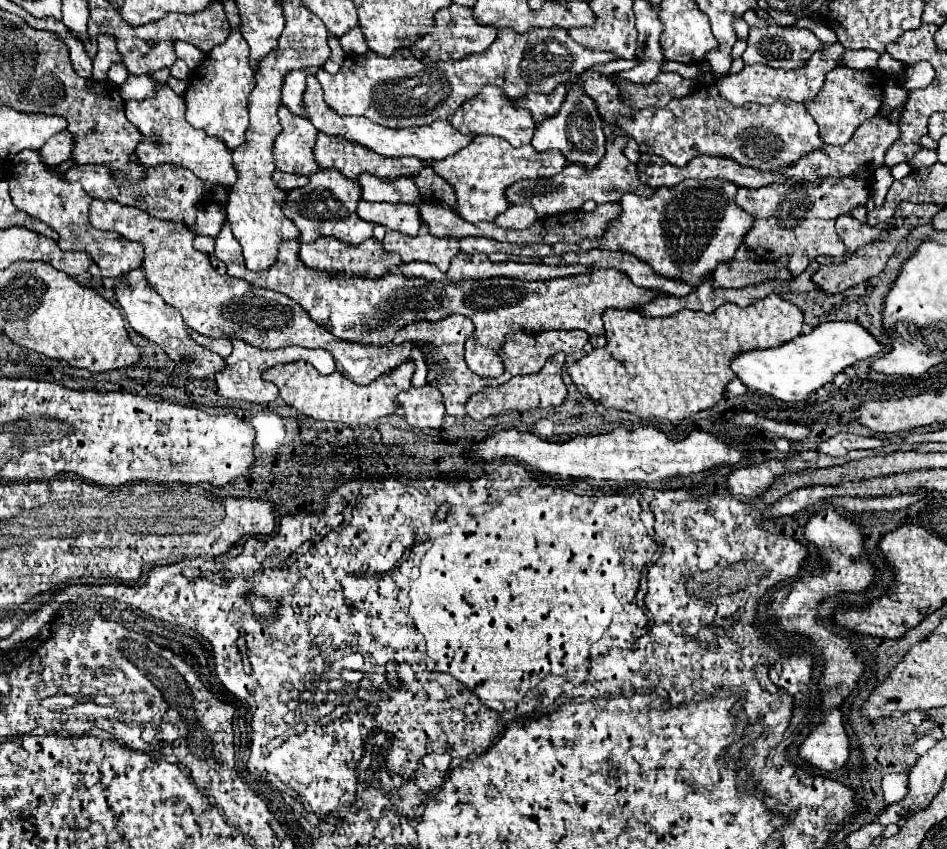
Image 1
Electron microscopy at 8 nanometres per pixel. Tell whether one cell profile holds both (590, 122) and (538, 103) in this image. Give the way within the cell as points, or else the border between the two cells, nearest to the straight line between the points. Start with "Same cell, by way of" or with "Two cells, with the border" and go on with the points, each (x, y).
Two cells, with the border (536, 125), (543, 123), (544, 119), (552, 118), (552, 115), (557, 115), (570, 89), (578, 83)

